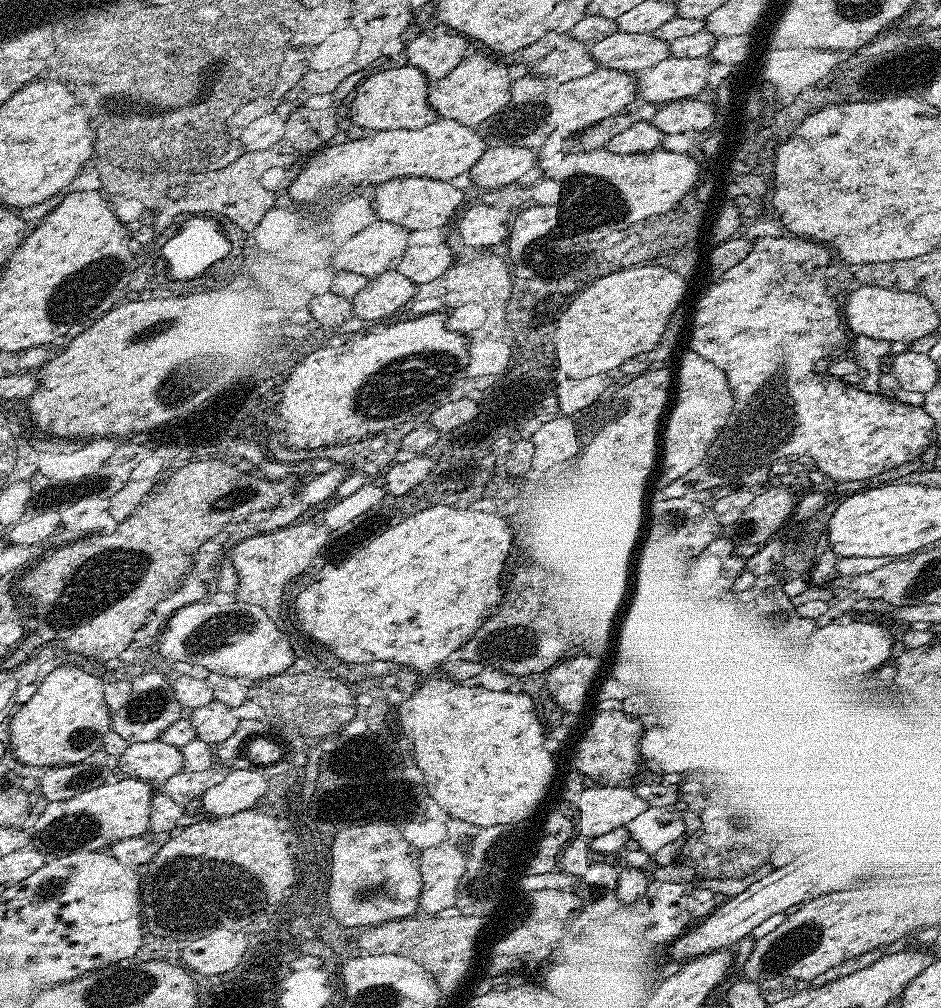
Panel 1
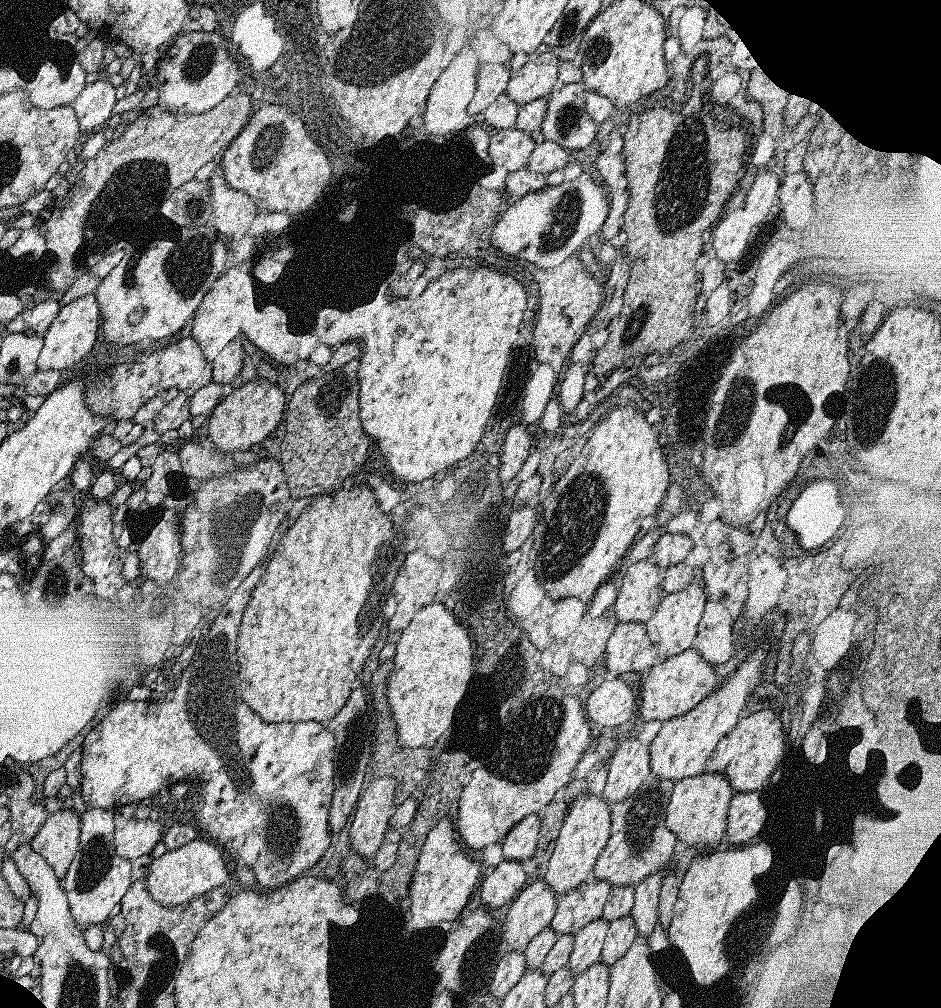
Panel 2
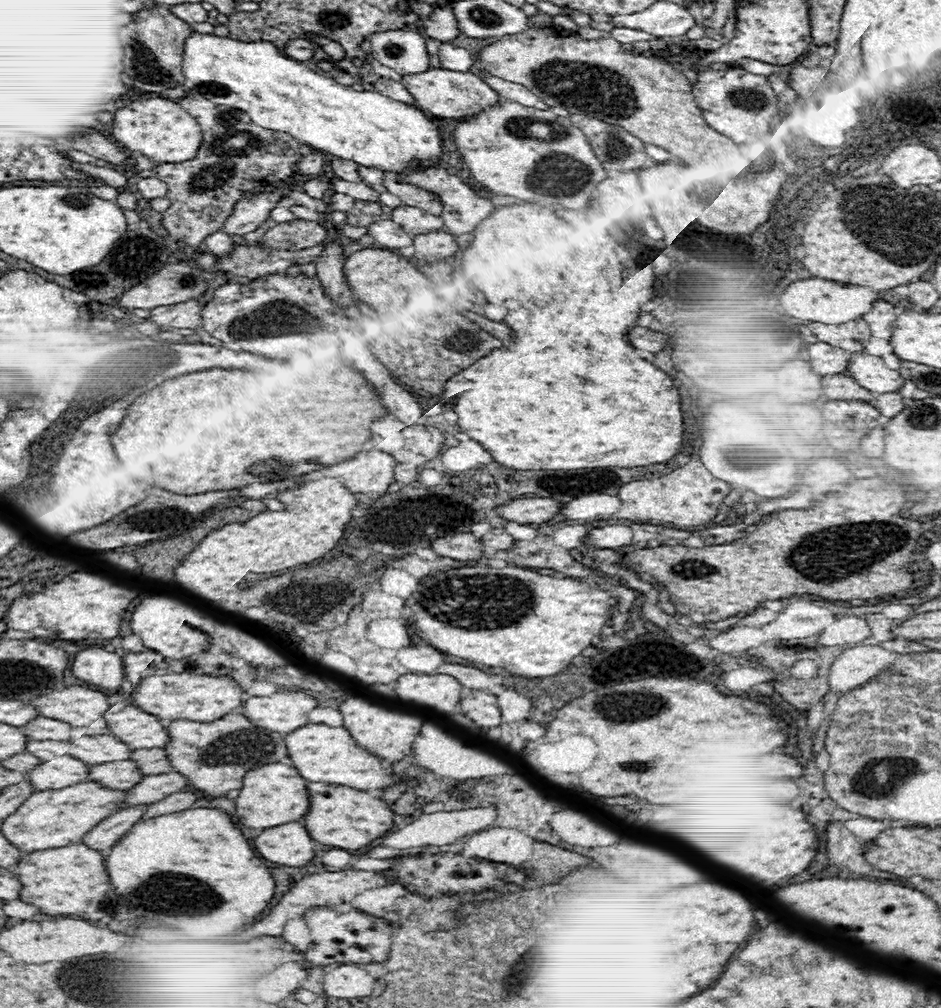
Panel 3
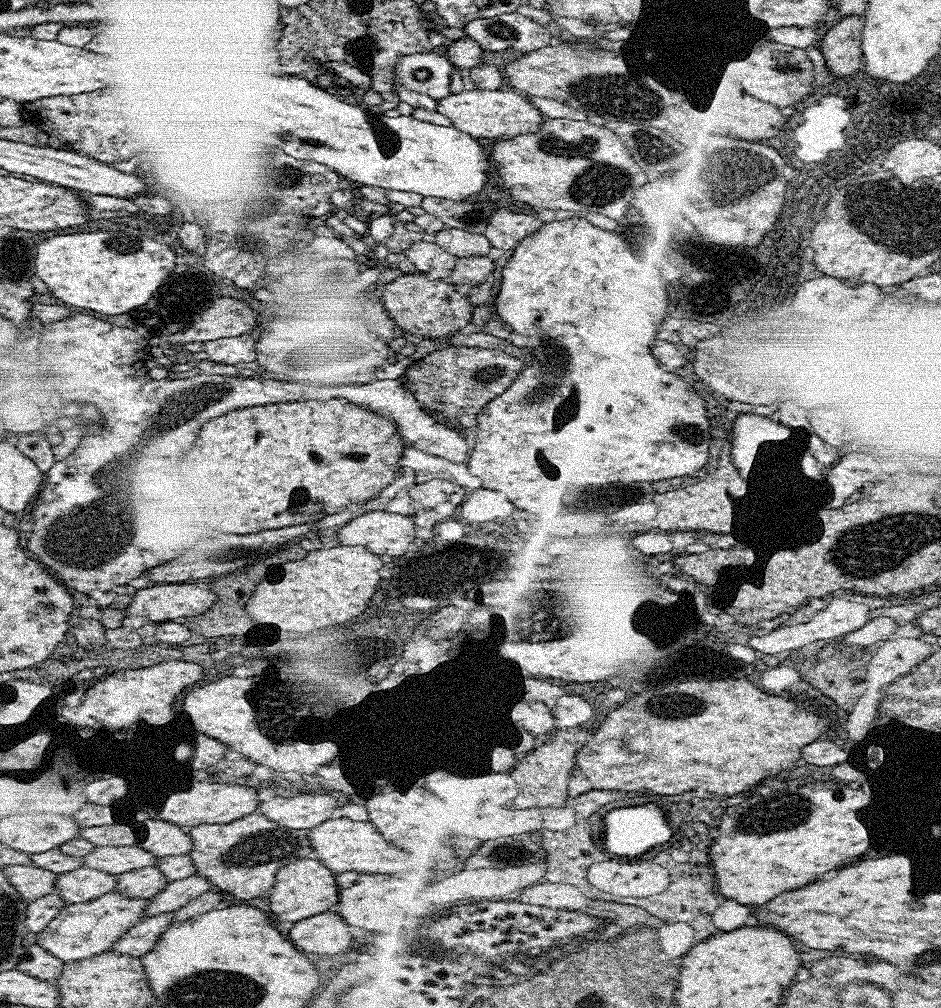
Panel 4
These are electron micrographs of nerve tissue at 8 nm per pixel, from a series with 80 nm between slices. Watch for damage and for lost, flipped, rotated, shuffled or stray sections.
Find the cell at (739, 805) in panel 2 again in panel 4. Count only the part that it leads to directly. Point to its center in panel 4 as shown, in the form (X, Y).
(327, 935)

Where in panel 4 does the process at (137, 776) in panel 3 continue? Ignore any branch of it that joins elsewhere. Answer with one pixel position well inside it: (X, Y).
(146, 883)

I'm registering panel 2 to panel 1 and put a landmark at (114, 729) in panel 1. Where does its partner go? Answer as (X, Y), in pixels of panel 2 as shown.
(577, 80)

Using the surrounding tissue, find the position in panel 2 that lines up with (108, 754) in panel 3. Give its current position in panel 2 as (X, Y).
(594, 951)

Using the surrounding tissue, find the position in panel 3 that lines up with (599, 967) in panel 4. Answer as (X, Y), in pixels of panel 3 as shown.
(541, 924)

